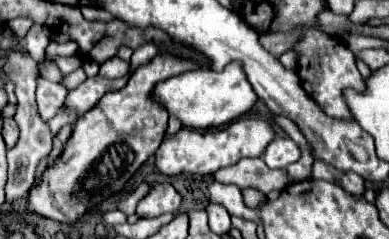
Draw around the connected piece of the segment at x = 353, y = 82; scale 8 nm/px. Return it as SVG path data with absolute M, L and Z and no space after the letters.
M303 30L303 40L297 42L293 50L299 52L297 74L301 78L305 92L319 104L319 108L327 116L337 118L337 120L353 120L349 106L343 98L343 90L351 88L355 92L363 92L367 86L365 86L365 80L355 66L353 52L345 46L345 42L341 38L333 38L325 32L319 32L319 30Z

